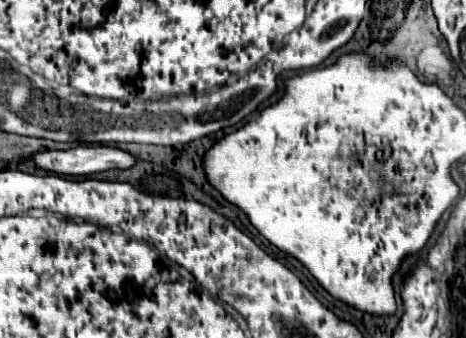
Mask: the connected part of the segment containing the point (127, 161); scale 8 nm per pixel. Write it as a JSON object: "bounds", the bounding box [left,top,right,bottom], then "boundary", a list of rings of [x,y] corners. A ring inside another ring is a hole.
{"bounds":[34,146,138,176],"boundary":[[[78,146],[70,150],[46,150],[34,154],[34,162],[54,174],[88,176],[104,170],[128,170],[138,158],[126,150],[110,146]]]}

